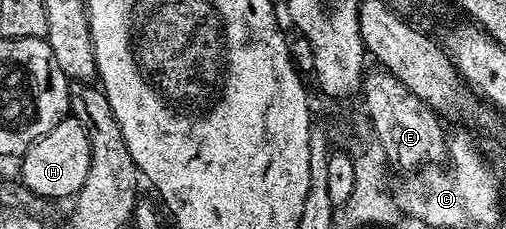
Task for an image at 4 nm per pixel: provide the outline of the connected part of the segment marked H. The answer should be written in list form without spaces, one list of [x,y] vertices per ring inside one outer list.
[[[73,116],[61,118],[47,134],[40,136],[21,155],[22,173],[20,179],[36,196],[45,200],[52,198],[73,199],[78,189],[84,184],[90,167],[90,145],[88,132]]]

